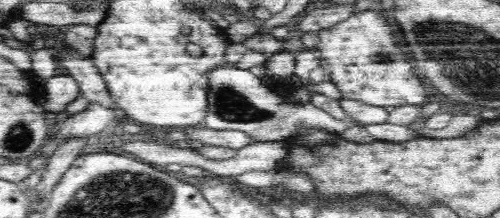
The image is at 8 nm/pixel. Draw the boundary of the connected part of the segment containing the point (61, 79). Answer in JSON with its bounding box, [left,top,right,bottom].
[40,70,81,115]

